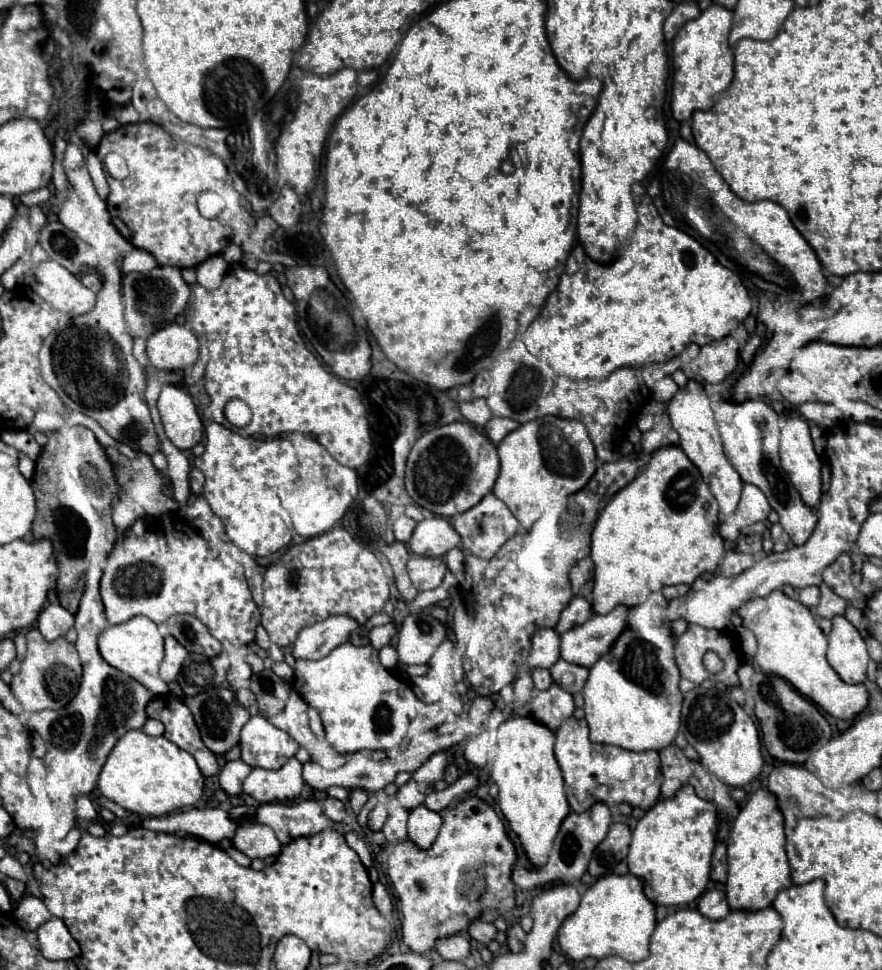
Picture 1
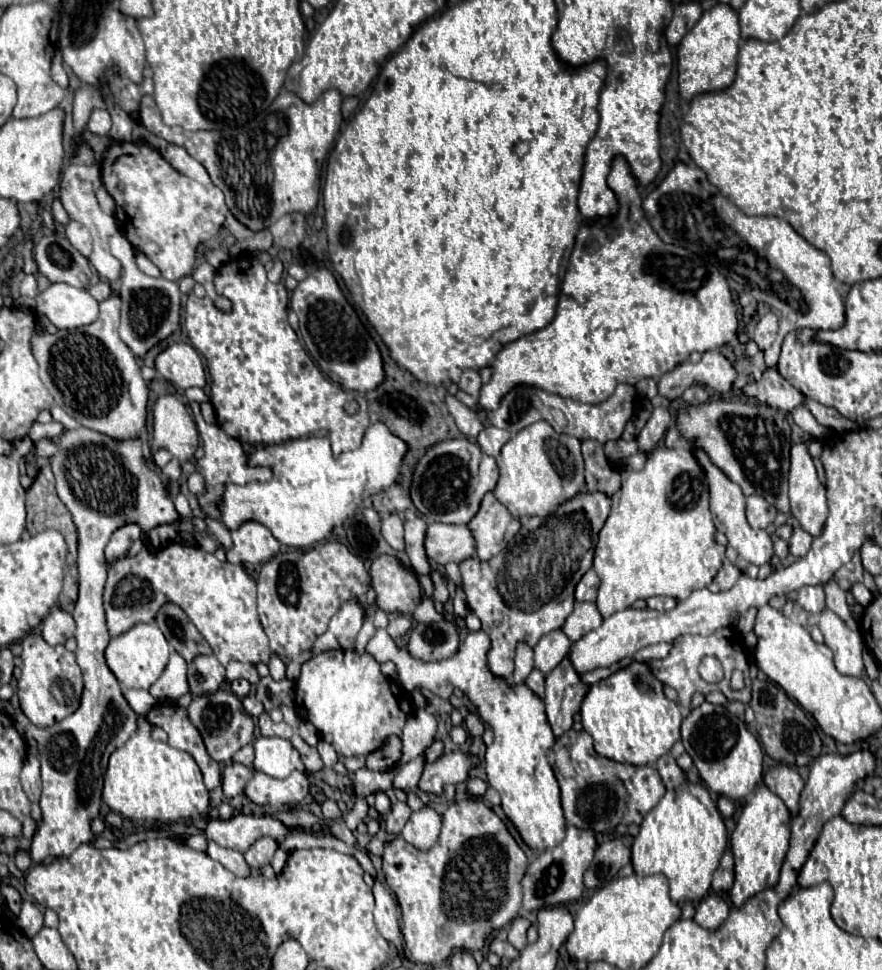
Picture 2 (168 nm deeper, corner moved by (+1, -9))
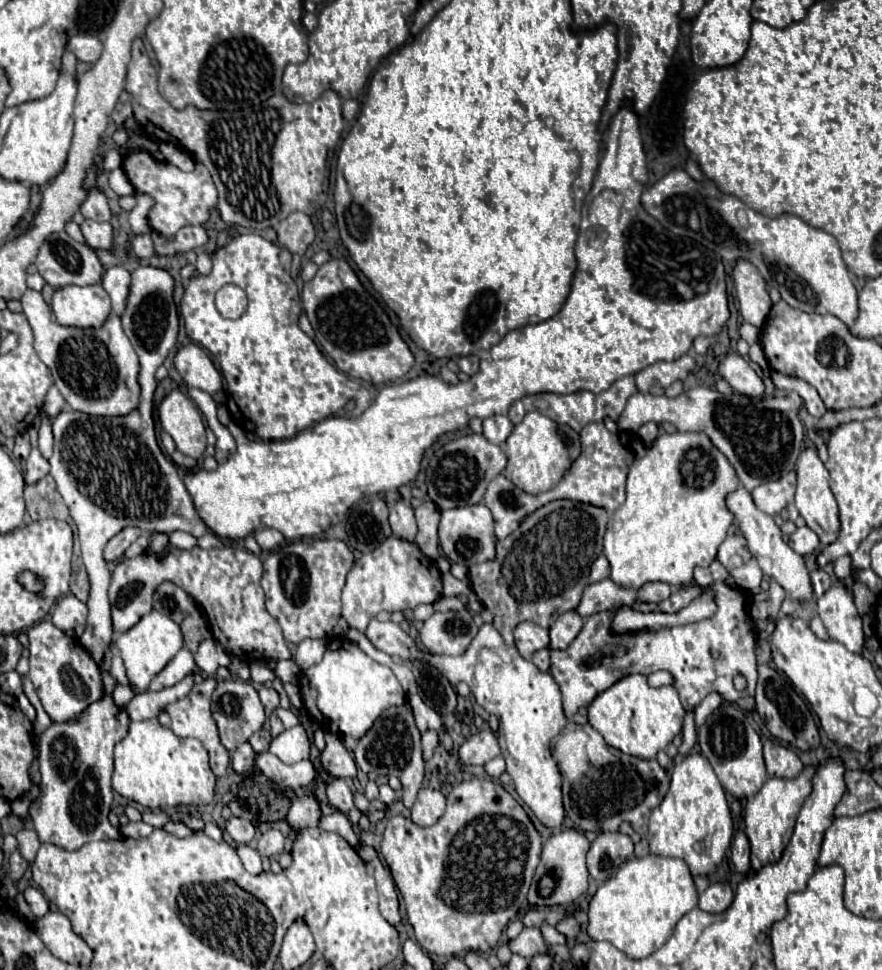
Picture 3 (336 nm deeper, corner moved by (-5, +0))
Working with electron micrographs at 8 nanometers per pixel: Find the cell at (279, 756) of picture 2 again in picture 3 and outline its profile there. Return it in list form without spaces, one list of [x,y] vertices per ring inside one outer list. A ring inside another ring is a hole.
[[[297,724],[295,728],[289,728],[289,730],[281,732],[277,738],[273,738],[269,752],[279,756],[285,764],[293,764],[299,760],[307,760],[309,748],[311,748],[311,744],[305,734],[305,728],[301,724]]]

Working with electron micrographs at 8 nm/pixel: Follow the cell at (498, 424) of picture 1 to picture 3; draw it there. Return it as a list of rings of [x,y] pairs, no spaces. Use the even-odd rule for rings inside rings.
[[[491,416],[483,420],[483,436],[493,444],[503,444],[511,434],[513,424],[507,416]]]

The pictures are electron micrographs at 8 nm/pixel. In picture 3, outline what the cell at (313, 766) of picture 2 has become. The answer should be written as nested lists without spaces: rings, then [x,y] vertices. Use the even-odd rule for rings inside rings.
[[[327,734],[327,748],[321,752],[321,762],[325,770],[335,778],[355,778],[357,766],[349,750],[343,746],[337,734]]]

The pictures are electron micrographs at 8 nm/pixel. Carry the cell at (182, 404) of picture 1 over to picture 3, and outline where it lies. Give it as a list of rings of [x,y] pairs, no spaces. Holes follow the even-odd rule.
[[[173,390],[163,398],[159,406],[159,422],[163,430],[173,436],[177,450],[195,460],[203,456],[207,446],[203,418],[195,408],[195,402],[189,400],[181,390]]]

